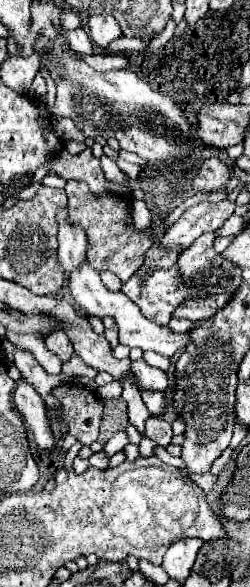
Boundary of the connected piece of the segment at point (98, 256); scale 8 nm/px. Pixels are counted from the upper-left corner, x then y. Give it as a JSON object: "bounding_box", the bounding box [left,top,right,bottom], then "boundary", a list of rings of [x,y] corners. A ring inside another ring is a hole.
{"bounding_box":[66,180,152,282],"boundary":[[[66,180],[66,194],[68,194],[68,222],[80,226],[88,238],[88,264],[102,272],[110,270],[122,282],[126,282],[142,264],[144,252],[152,246],[148,238],[148,230],[134,232],[132,230],[132,206],[130,200],[116,200],[116,196],[104,196],[104,200],[96,200],[88,186],[80,180]]]}

